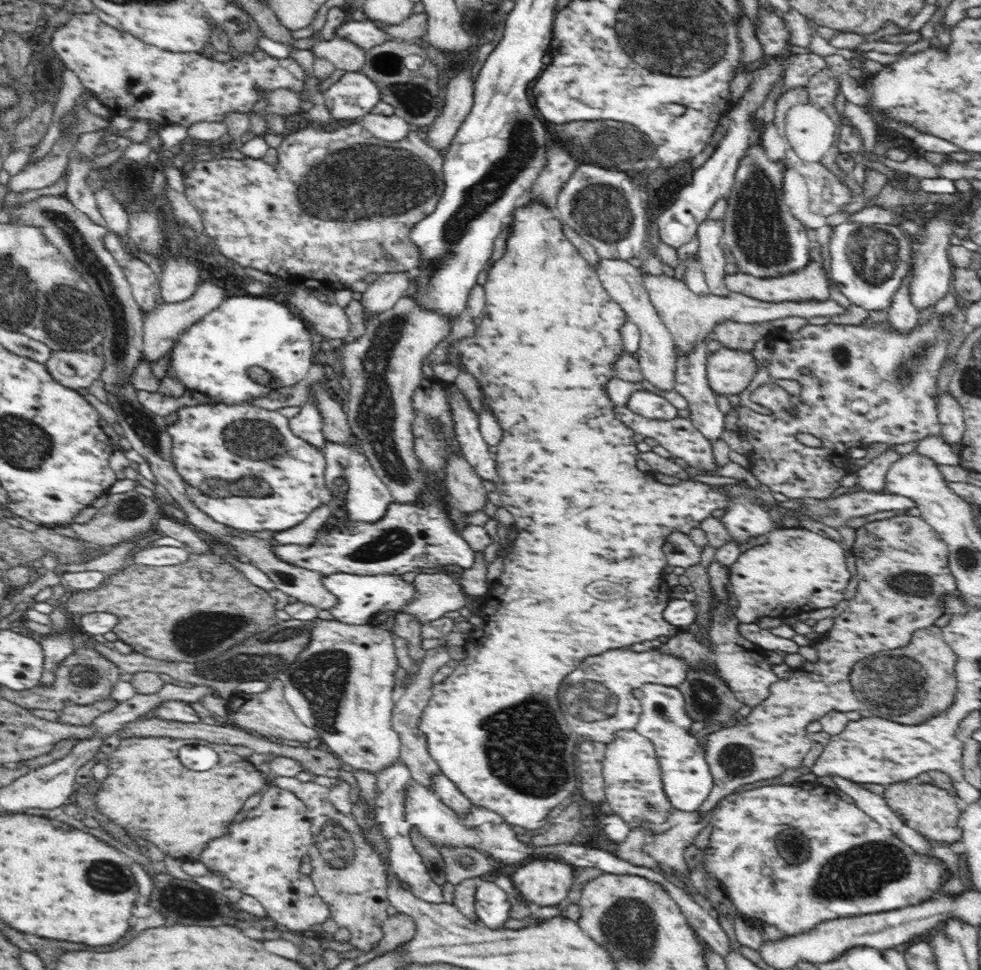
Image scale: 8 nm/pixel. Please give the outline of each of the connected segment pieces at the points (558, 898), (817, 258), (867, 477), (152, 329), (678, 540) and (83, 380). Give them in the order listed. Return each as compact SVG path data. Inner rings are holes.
M538 857L521 864L511 875L516 885L516 899L534 907L557 906L565 900L574 882L574 870L570 863Z
M813 243L809 255L808 266L798 270L798 272L792 272L786 274L786 276L778 276L778 278L757 278L756 276L749 276L748 274L738 272L728 275L725 279L725 284L727 284L727 288L730 291L736 291L761 301L806 302L806 300L828 300L830 298L829 280L822 265L822 254L816 243Z
M893 446L887 448L876 458L873 458L864 467L857 470L858 491L868 491L880 493L885 488L885 476L891 464L900 460L900 454L896 452Z
M206 280L206 282L201 282L196 293L188 300L178 303L165 302L160 306L156 306L154 310L150 310L150 312L144 311L145 316L143 316L142 320L142 358L140 360L148 359L148 361L153 362L162 358L164 354L172 349L174 342L180 338L180 334L184 330L194 326L208 312L212 312L214 308L218 308L224 302L224 299L228 297L228 294L224 294L224 292L226 290L216 280Z
M683 532L668 534L662 550L670 566L682 566L686 569L700 562L701 548L694 544L688 534Z
M52 350L46 370L66 388L88 388L98 380L104 364L103 356L92 351Z

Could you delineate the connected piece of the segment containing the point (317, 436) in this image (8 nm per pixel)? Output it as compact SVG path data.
M308 402L301 405L300 412L289 419L289 426L292 434L315 446L317 450L324 451L326 448L327 440L322 432L322 413L314 403Z

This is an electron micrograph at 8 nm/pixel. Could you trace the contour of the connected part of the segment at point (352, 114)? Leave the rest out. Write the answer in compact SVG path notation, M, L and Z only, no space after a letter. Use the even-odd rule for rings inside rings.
M346 71L324 95L332 118L343 121L356 121L381 101L376 83L359 71Z

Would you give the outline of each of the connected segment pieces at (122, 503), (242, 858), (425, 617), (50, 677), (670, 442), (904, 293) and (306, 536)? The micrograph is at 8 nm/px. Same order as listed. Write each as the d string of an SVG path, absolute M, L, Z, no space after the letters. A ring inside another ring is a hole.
M134 490L123 493L109 493L106 505L98 509L93 519L85 524L74 522L69 527L83 541L94 544L94 546L110 549L112 545L130 541L139 533L148 530L152 526L152 520L158 518L161 514L159 503L159 500Z
M274 784L267 785L262 791L262 806L270 806L258 820L244 819L244 822L230 824L230 832L226 836L215 837L206 844L202 850L202 856L198 856L199 862L205 864L208 870L215 870L225 874L232 882L234 888L238 888L244 895L250 895L266 910L267 917L290 928L290 930L309 930L314 924L322 924L331 918L330 909L317 893L313 880L300 873L300 864L307 859L309 844L313 840L313 821L308 813L308 808L294 793L277 787Z
M425 572L418 574L414 579L415 597L412 603L403 606L402 613L416 617L418 623L428 623L434 620L439 620L444 617L447 612L458 611L463 606L466 606L468 598L463 592L461 585L458 583L456 576L450 573L435 573Z
M68 617L66 628L60 634L48 634L48 636L36 636L44 650L44 672L40 686L49 687L54 684L56 669L61 663L75 652L80 634L78 632L77 618Z
M614 406L616 417L635 433L642 434L656 441L656 444L663 446L670 452L671 456L686 460L687 466L698 468L698 470L714 470L716 466L714 454L712 453L712 442L708 440L692 422L686 418L676 418L673 420L649 420L639 416L626 406Z
M912 263L910 267L909 274L903 279L900 289L894 292L894 298L886 309L887 322L900 334L910 334L918 325L918 310L910 300L910 280L914 274Z
M320 505L300 524L297 524L292 528L276 532L273 536L276 540L276 544L300 544L302 546L312 544L318 538L318 530L331 523L330 512L332 512L330 505ZM324 522L328 522L328 524L324 524Z

